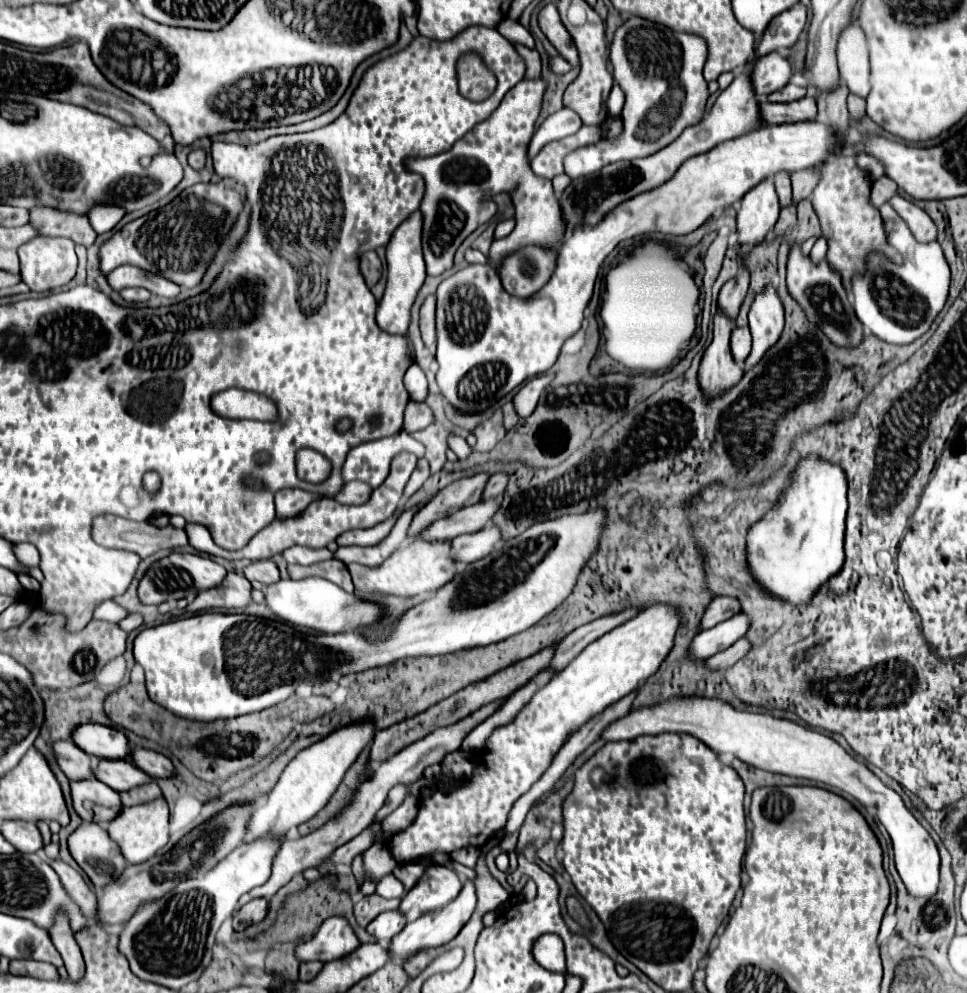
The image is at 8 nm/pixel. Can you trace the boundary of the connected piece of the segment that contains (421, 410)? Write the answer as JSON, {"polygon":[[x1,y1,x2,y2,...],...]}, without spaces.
{"polygon":[[414,400,408,402,406,412,404,412,404,430,408,434,426,428,426,426,433,422,432,410,424,402,414,402]]}

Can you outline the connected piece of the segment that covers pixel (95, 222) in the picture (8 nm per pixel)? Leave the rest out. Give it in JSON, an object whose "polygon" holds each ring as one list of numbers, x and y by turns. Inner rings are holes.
{"polygon":[[96,206,96,208,90,208,90,212,86,216,88,216,92,228,98,234,102,234,102,232,112,230,122,220,124,214,126,214,126,210,120,206]]}

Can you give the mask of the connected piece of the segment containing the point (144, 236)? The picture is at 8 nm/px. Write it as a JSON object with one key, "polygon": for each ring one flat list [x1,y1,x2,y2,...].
{"polygon":[[222,182,194,184,164,208,132,220,114,232,114,236,100,246,100,272,108,276,114,268,132,264,146,272,164,276,178,286,194,288,202,282,224,236,232,230,242,208,244,202,240,194,226,188]]}

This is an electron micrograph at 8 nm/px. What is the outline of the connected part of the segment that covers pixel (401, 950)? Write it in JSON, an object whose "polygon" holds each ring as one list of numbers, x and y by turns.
{"polygon":[[466,880,464,886,462,886,462,890,460,890,460,894,458,894,450,904,446,904,446,908,442,908,442,910,438,910,438,912,426,912,426,914,422,914,418,920,408,922,408,924,404,926,404,930,402,930,398,936,392,938,392,942,390,942,390,946,388,946,390,952,392,952,392,956,398,956,398,958,406,960,408,956,416,954,416,952,422,950,422,948,434,948,434,946,448,944,448,942,462,930,462,926,470,920,474,908,476,908,474,882,472,882,472,880]]}

